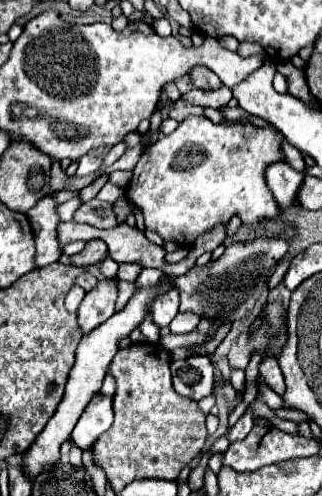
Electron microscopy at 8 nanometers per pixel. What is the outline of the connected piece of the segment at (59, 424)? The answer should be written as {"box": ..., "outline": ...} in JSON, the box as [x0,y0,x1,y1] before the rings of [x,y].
{"box":[24,285,160,477],"outline":[[[160,285],[152,287],[152,289],[142,289],[142,291],[136,291],[132,295],[132,299],[128,301],[128,305],[120,311],[120,313],[114,313],[108,321],[104,321],[100,327],[96,327],[92,333],[84,335],[80,345],[78,345],[78,351],[76,351],[76,363],[70,371],[70,379],[66,383],[66,393],[64,393],[64,399],[60,401],[58,409],[56,409],[56,415],[48,421],[48,425],[44,427],[44,431],[38,435],[38,439],[32,443],[32,447],[28,449],[28,455],[24,459],[24,471],[30,475],[30,477],[36,477],[42,469],[48,469],[50,465],[54,465],[58,459],[60,459],[60,445],[62,441],[66,441],[76,425],[76,421],[80,419],[84,407],[90,403],[90,399],[100,391],[102,387],[102,379],[118,351],[118,341],[126,335],[130,335],[130,331],[134,327],[138,327],[144,319],[144,313],[150,311],[150,303],[154,301],[154,297],[160,293]]]}

